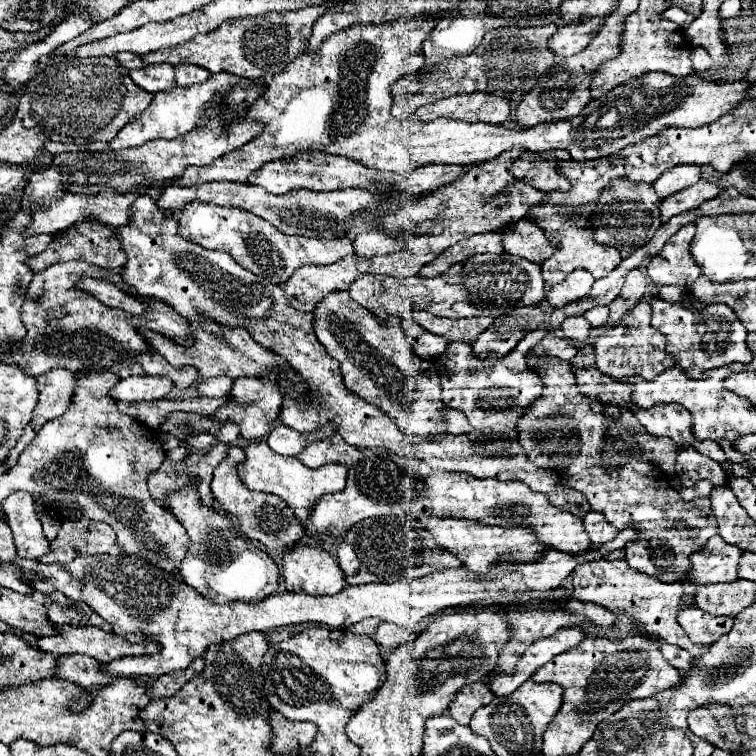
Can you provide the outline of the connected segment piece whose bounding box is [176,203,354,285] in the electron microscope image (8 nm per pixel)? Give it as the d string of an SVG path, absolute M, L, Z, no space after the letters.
M192 203L176 219L180 225L180 235L184 239L190 239L208 249L226 251L244 269L256 273L258 277L270 277L270 281L278 285L286 283L292 277L292 273L302 265L330 265L354 253L352 241L348 237L326 241L300 235L284 235L268 221L254 217L248 211L220 207L220 205Z

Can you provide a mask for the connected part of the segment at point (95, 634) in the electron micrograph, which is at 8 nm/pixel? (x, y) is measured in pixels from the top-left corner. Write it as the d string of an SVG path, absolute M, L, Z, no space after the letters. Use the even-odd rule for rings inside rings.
M60 625L56 627L56 635L40 637L36 641L36 647L40 651L50 651L54 655L64 653L82 653L90 655L100 663L110 663L120 657L128 655L152 655L158 651L156 643L140 643L132 645L124 637L118 637L114 633L106 633L98 627L72 627L72 625Z

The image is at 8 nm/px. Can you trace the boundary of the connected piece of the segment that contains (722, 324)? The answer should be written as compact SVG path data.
M654 297L650 305L652 327L666 335L666 353L670 353L676 359L676 365L692 379L700 379L704 371L714 367L734 361L752 361L752 353L746 347L746 329L728 305L706 305L704 309L694 309L684 307L682 303L668 303L658 297Z

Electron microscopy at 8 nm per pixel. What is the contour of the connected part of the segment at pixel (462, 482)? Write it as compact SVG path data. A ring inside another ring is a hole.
M340 435L324 437L324 441L310 441L310 443L296 455L296 459L302 461L306 467L322 467L322 465L326 465L326 463L344 463L344 465L350 469L350 473L348 473L348 485L346 485L344 491L334 493L334 495L324 495L320 501L316 501L316 507L312 509L312 513L310 513L310 517L308 517L308 533L310 533L312 537L330 537L332 533L336 533L336 537L338 537L338 535L346 535L346 531L348 531L352 525L356 525L358 521L362 521L362 519L366 519L366 517L378 517L378 515L416 515L418 519L422 519L422 517L434 515L434 517L468 517L470 521L480 521L482 525L500 525L500 527L516 527L516 525L522 525L522 527L524 527L524 525L528 525L526 528L532 529L532 531L538 533L538 537L540 537L548 547L552 547L552 549L556 549L556 551L564 551L564 553L570 553L570 555L580 555L580 553L584 553L584 551L592 551L592 543L588 541L588 535L586 535L586 531L584 531L584 527L582 527L582 519L578 519L576 515L572 515L572 513L568 513L568 511L560 511L560 509L552 507L550 501L548 501L542 493L534 493L532 489L528 489L528 485L524 485L524 483L520 483L520 481L476 479L476 477L466 475L466 473L436 471L436 469L426 467L426 463L420 461L420 459L408 459L408 457L396 455L396 453L384 449L384 447L374 447L374 449L358 449L358 447L352 447L352 445L344 443L344 439L342 439Z

